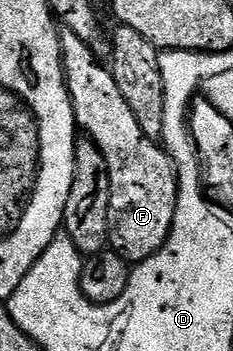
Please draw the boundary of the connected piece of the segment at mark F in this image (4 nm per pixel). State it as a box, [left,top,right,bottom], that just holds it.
[59,29,179,264]

